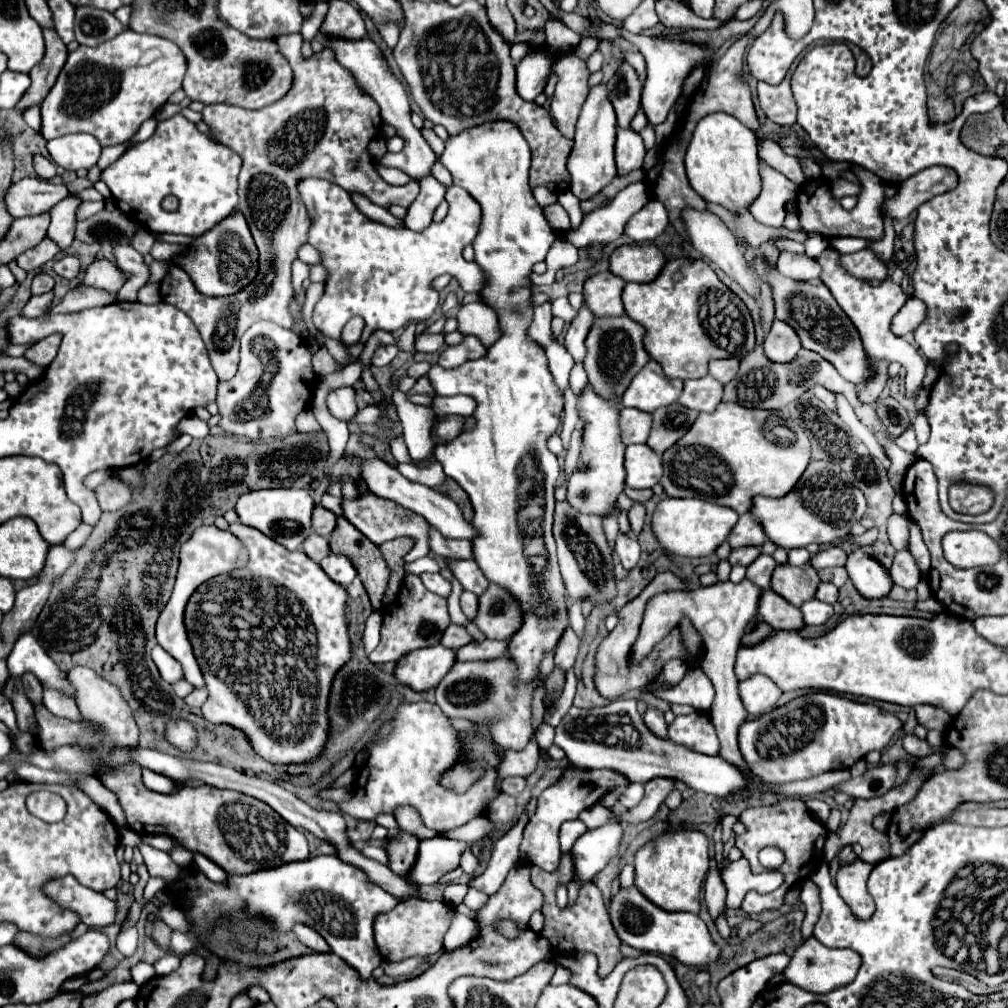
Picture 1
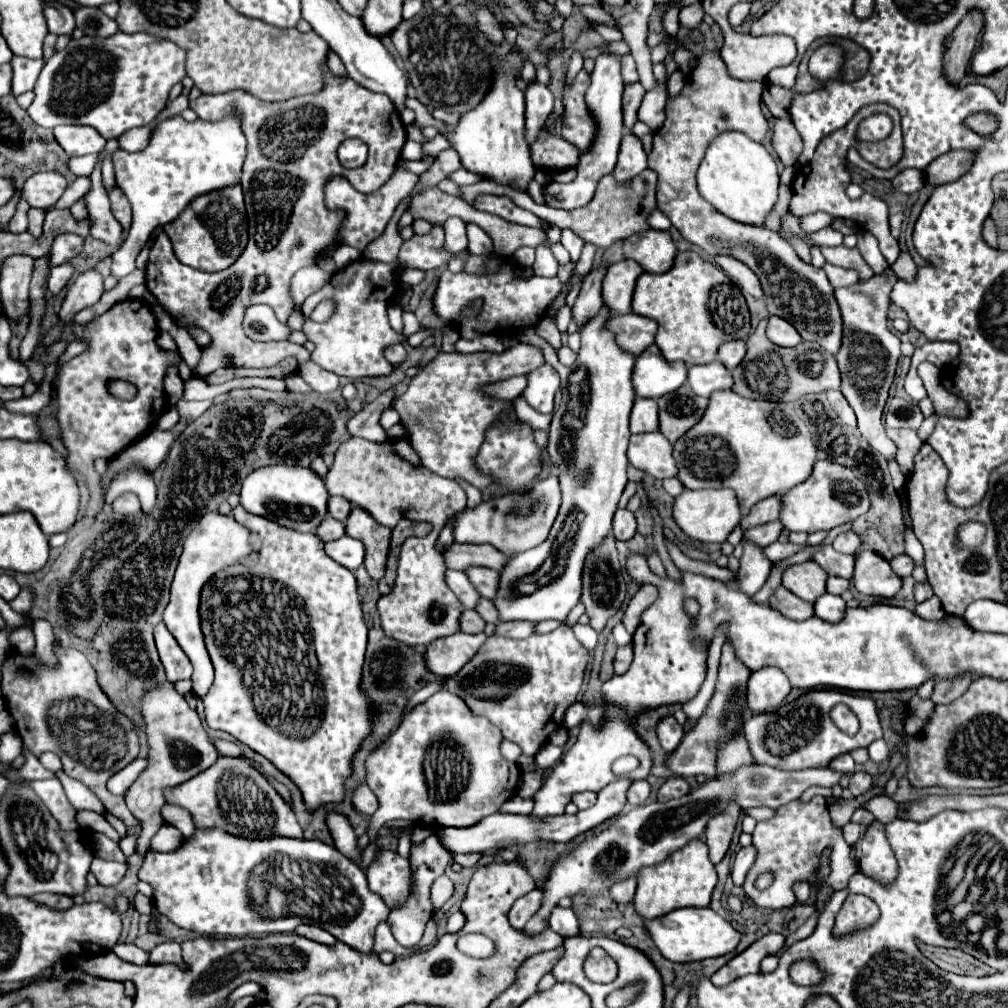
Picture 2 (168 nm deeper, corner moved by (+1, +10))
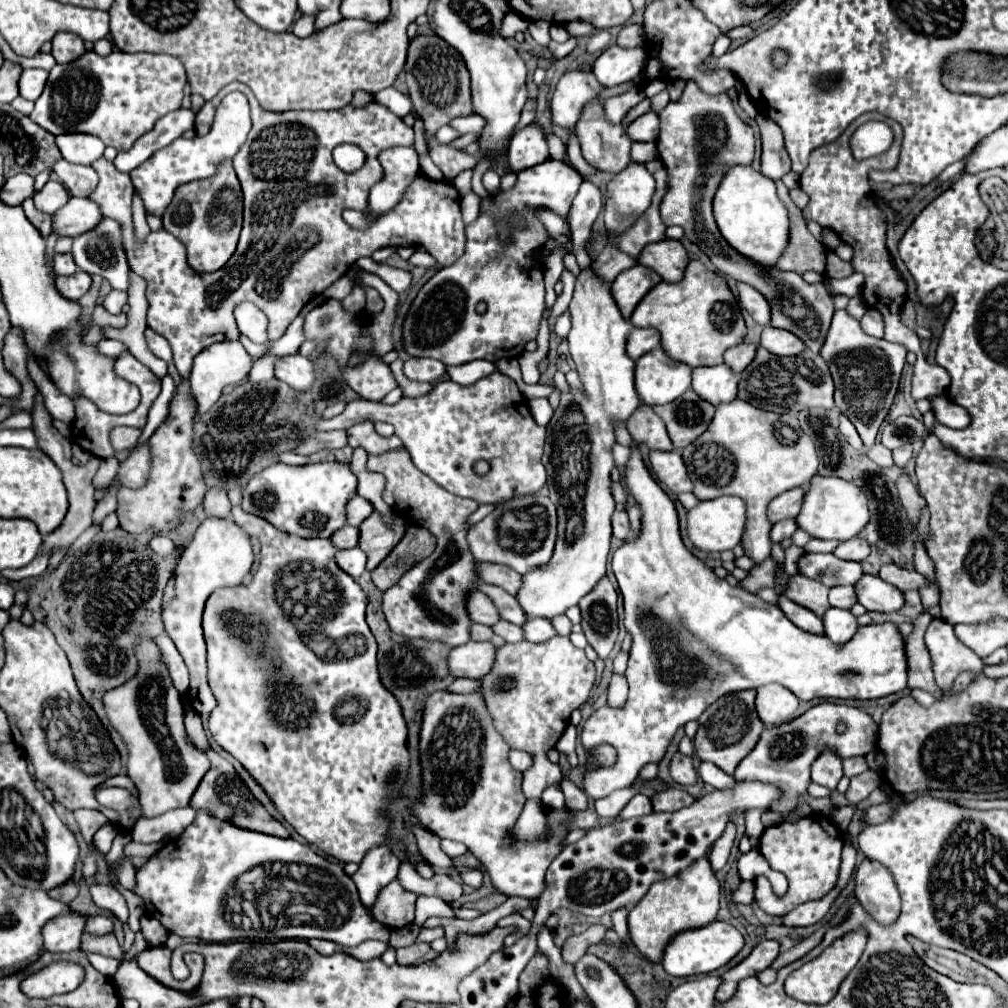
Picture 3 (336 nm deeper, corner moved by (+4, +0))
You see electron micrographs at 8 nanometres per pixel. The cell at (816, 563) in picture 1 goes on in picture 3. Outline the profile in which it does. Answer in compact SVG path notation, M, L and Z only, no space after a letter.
M851 538L847 542L841 542L837 548L835 548L835 556L841 558L841 560L853 560L853 562L861 562L869 556L871 548L869 548L869 542L863 540L863 538Z

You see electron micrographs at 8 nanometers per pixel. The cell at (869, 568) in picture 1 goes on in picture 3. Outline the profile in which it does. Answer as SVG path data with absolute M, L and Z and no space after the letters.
M865 574L857 584L859 602L871 612L897 612L903 606L903 592L895 586Z

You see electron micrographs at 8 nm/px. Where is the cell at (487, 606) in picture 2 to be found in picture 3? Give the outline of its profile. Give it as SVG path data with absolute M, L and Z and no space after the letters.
M501 620L493 626L493 632L499 634L501 638L505 638L505 642L521 642L523 640L523 628L515 626L507 620Z

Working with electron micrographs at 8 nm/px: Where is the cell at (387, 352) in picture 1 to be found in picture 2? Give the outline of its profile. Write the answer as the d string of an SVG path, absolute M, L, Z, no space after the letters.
M390 344L390 348L386 348L386 360L390 360L392 364L402 364L406 358L406 350L402 344Z

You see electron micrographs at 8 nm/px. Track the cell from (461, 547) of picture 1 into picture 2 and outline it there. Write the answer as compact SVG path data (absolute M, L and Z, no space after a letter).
M454 544L454 550L450 550L450 554L444 554L444 560L452 570L464 570L468 566L502 570L508 558L490 544Z

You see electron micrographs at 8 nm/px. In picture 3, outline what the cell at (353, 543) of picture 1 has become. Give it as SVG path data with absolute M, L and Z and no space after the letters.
M373 512L361 526L361 540L359 540L359 548L367 554L367 568L373 570L395 546L397 542L403 538L405 530L407 530L407 522L397 516L393 520L393 524L385 524L381 520L379 512Z

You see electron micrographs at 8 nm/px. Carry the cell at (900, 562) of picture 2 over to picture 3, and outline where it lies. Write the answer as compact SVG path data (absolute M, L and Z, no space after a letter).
M885 564L881 570L879 570L879 578L883 578L885 582L893 584L895 588L899 588L901 592L907 592L907 590L919 590L927 584L927 580L915 572L915 570L905 570L905 568L899 568L895 564Z

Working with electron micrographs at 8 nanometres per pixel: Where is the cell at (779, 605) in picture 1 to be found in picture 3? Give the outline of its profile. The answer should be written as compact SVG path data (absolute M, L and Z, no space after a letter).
M787 596L779 598L779 608L783 610L783 614L801 630L811 632L811 634L823 634L823 626L821 626L821 618L815 616L811 610L791 602Z

